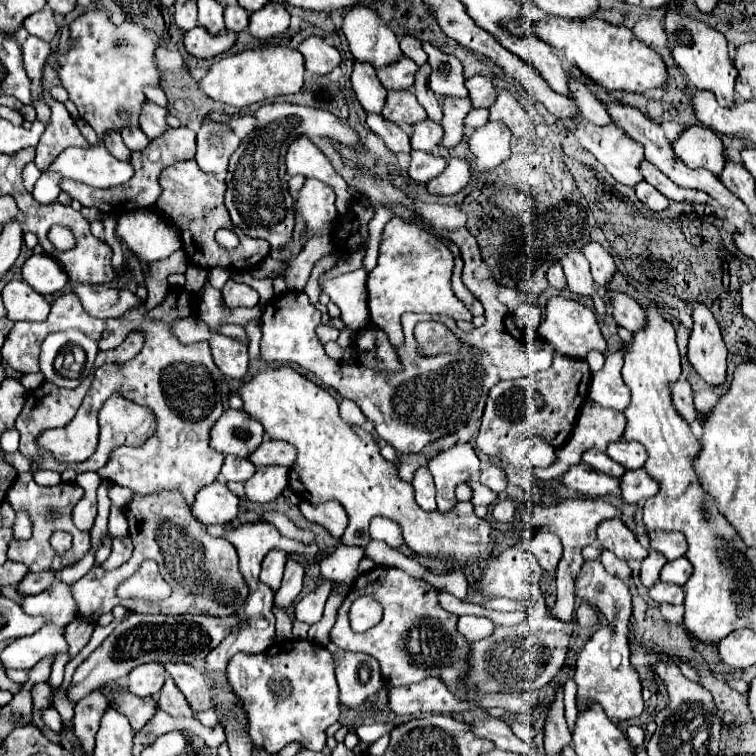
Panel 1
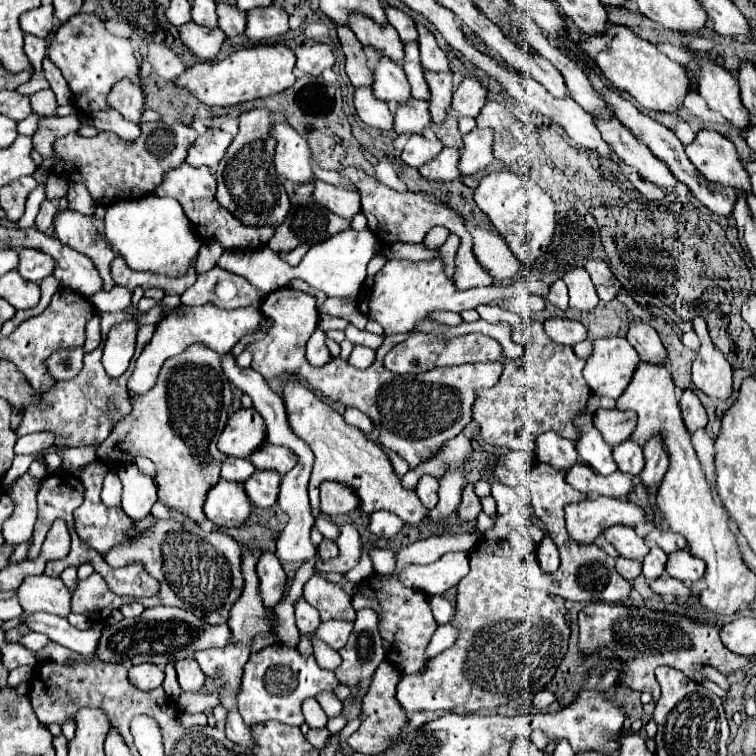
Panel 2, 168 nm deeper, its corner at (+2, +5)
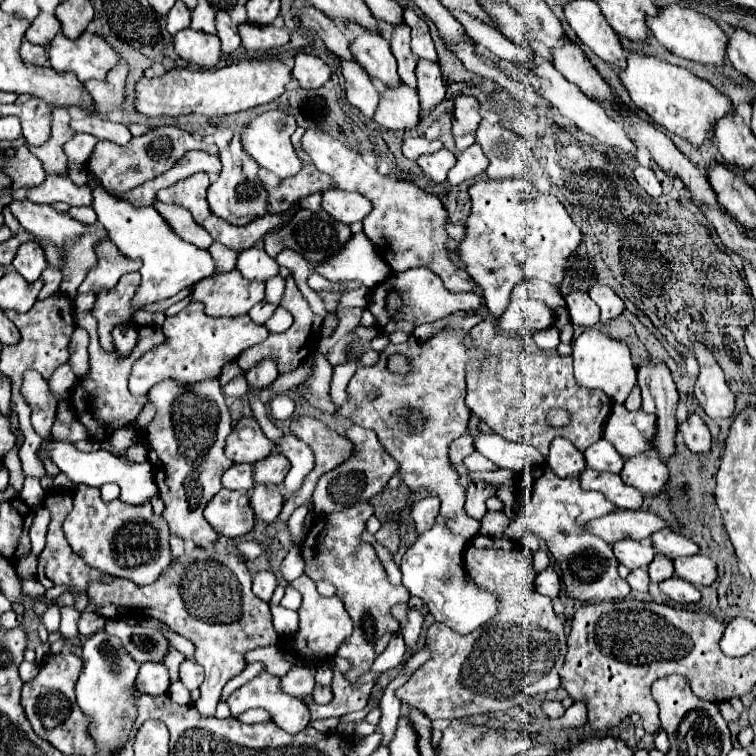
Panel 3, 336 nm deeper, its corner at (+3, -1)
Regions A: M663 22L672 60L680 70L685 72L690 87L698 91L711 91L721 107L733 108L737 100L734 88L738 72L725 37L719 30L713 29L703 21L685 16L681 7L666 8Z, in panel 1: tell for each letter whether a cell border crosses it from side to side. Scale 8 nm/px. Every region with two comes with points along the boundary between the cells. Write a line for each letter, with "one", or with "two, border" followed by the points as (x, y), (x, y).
A: one

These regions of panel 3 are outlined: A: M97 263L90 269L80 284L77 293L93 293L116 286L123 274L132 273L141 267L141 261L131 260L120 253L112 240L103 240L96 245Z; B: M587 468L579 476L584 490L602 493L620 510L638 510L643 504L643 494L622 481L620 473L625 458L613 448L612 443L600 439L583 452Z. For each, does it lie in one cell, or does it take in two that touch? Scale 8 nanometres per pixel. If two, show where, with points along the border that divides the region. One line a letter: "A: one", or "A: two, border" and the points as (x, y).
A: one
B: two, border (587, 467), (598, 471), (609, 471), (619, 474)

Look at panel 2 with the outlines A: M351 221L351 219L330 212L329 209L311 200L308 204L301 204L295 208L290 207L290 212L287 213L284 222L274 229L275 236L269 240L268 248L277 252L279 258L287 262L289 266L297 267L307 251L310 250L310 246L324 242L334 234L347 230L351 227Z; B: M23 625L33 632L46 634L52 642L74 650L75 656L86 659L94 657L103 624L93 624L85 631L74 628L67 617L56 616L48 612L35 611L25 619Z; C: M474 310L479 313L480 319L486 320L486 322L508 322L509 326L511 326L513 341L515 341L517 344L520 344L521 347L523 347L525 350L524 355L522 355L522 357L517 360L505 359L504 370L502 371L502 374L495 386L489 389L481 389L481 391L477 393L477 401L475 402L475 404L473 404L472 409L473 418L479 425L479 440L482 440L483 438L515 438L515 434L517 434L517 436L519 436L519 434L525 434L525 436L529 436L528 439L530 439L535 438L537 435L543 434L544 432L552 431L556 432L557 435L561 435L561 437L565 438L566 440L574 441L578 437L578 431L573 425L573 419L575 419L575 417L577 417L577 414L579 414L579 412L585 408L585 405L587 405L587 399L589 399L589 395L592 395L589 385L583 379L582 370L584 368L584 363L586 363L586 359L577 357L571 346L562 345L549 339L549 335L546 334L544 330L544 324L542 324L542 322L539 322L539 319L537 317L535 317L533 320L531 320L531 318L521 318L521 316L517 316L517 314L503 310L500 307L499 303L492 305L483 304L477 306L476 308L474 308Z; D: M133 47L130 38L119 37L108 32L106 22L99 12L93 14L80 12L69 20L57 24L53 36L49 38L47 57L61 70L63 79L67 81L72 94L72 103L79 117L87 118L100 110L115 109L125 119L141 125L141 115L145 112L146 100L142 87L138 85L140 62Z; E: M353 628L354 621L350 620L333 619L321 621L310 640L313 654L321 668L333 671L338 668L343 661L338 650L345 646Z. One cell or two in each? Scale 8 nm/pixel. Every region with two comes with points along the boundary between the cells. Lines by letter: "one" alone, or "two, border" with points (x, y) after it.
A: two, border (309, 246), (303, 243), (297, 245), (291, 251), (278, 253)
B: one
C: one
D: two, border (137, 83), (127, 79), (118, 81), (111, 88), (107, 97), (110, 108)
E: two, border (313, 635), (319, 637), (337, 651)

